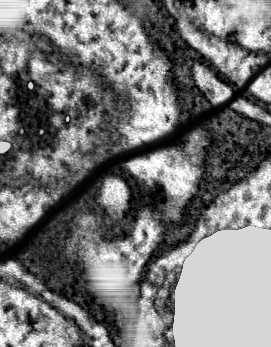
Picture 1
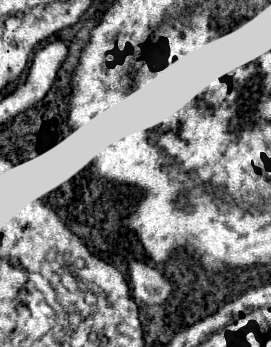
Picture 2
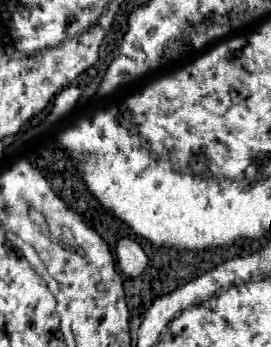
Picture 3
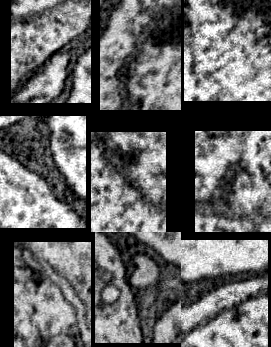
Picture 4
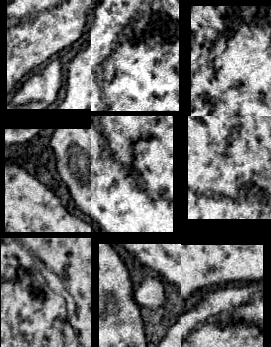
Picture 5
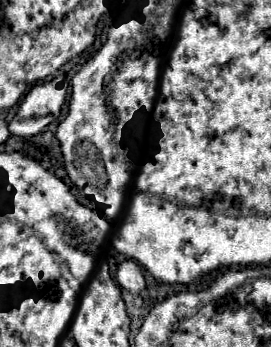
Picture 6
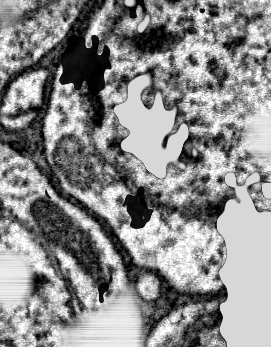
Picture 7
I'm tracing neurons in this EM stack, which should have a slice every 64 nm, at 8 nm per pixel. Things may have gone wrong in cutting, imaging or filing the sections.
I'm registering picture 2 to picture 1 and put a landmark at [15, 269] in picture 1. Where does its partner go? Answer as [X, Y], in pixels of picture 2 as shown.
[254, 299]

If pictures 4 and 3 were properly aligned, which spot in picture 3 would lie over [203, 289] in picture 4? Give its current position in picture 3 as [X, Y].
[198, 266]

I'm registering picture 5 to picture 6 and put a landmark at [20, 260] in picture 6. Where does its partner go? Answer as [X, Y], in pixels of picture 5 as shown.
[6, 260]

